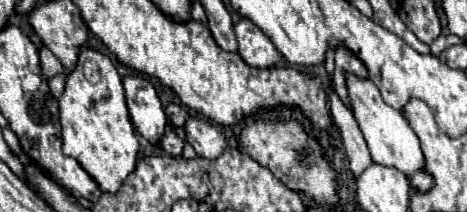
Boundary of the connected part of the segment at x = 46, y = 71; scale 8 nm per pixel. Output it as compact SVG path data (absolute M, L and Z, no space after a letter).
M41 48L41 68L43 68L43 78L51 78L51 76L65 72L63 64L47 48Z

